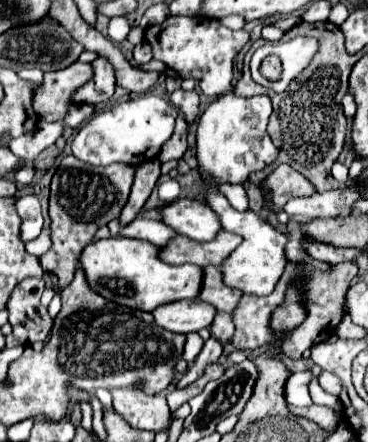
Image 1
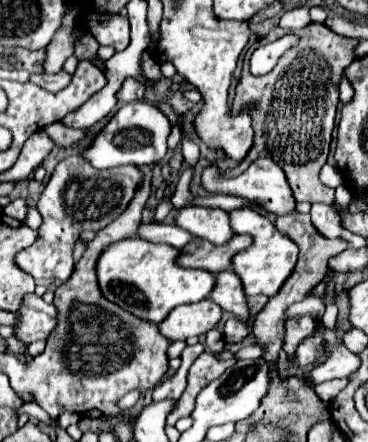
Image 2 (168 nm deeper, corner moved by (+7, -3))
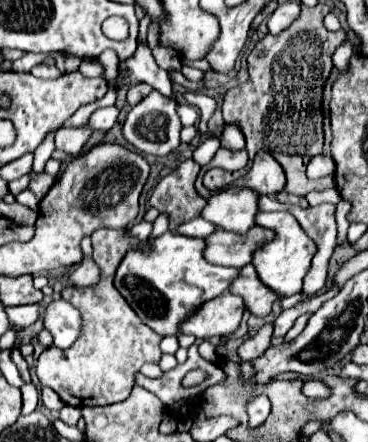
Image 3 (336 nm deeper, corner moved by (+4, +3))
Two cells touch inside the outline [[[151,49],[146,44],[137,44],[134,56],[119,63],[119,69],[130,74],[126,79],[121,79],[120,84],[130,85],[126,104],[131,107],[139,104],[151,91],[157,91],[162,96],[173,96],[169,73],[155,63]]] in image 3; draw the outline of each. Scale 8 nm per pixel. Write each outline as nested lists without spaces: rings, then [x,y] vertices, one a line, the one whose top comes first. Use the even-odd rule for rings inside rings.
[[[137,44],[134,56],[131,56],[131,59],[120,61],[119,69],[128,71],[130,74],[126,79],[121,79],[120,84],[132,86],[134,83],[145,83],[162,96],[172,97],[172,82],[169,73],[155,63],[151,49],[146,44]]]
[[[134,83],[127,90],[127,103],[131,107],[135,107],[143,98],[147,97],[151,91],[154,91],[154,88],[145,83]]]

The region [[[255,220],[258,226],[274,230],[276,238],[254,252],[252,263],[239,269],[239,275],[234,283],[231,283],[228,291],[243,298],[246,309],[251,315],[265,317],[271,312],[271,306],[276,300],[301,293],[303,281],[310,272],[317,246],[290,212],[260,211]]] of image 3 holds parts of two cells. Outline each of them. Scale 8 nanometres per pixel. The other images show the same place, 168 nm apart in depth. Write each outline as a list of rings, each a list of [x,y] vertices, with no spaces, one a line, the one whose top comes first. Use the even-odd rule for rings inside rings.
[[[262,212],[256,217],[256,224],[264,228],[269,228],[276,232],[276,238],[271,243],[264,244],[254,252],[252,264],[257,275],[268,288],[273,292],[278,292],[282,297],[294,296],[301,293],[303,281],[310,272],[312,261],[314,260],[317,246],[304,232],[295,216],[290,212]]]
[[[252,263],[239,269],[239,275],[228,291],[243,298],[246,309],[257,317],[267,316],[272,304],[282,298],[278,292],[263,284]]]

